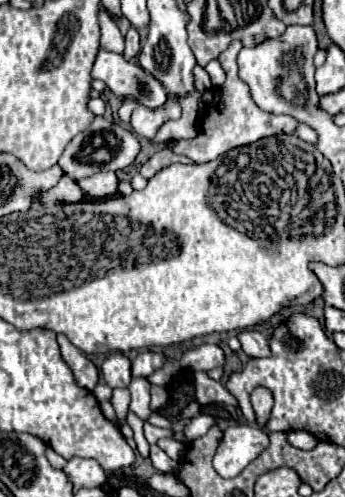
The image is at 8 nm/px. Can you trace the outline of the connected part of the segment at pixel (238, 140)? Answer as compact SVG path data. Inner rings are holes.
M232 42L228 46L228 50L224 50L218 58L218 62L222 64L222 68L226 70L226 82L222 86L222 90L218 90L214 94L214 100L212 100L212 106L208 108L208 116L210 116L210 110L218 112L216 120L212 122L202 122L200 130L198 130L198 136L192 138L192 140L178 140L176 146L172 148L176 154L182 154L182 156L188 156L190 160L198 162L198 164L204 164L204 162L210 162L214 158L218 158L220 154L232 150L232 148L238 148L238 146L246 146L246 144L252 144L260 138L268 138L268 136L278 136L278 134L296 134L296 128L298 128L298 122L296 118L292 118L290 115L275 115L268 114L264 110L260 110L254 100L250 98L250 92L248 92L248 86L238 78L238 66L236 66L236 54L238 50L242 48L240 42Z

